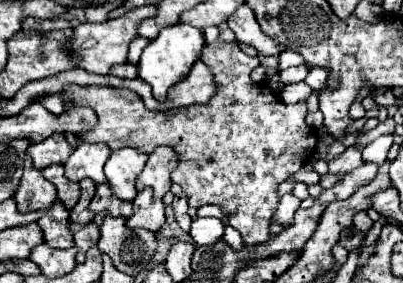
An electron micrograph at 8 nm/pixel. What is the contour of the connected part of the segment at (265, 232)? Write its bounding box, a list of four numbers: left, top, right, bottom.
[62,41,318,245]

